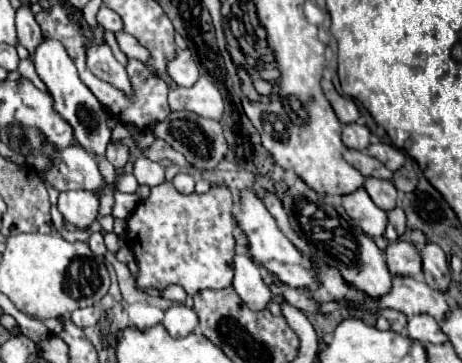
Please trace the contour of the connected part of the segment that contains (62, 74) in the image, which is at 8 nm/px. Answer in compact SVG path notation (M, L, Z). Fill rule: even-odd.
M43 37L43 41L35 49L33 63L35 63L37 75L47 85L47 89L49 89L53 101L55 101L55 109L73 127L77 143L81 147L85 147L85 151L89 151L93 155L105 155L105 149L107 149L107 145L111 141L111 129L107 127L107 111L97 101L97 97L81 83L81 79L77 75L77 67L71 61L71 57L67 55L65 47L57 39Z

